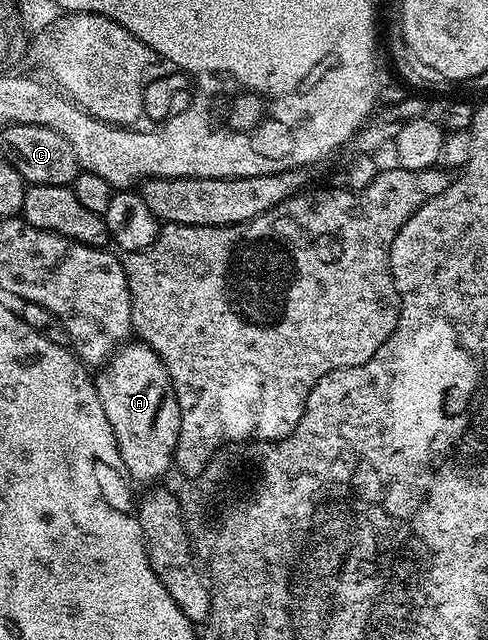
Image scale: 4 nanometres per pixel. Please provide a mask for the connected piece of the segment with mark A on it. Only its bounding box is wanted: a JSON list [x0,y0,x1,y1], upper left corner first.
[94,339,181,482]

